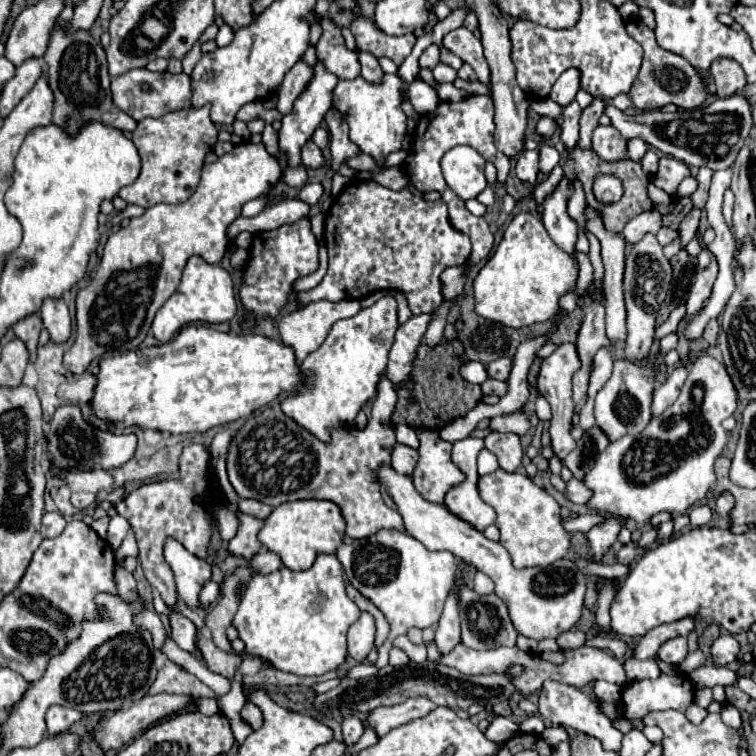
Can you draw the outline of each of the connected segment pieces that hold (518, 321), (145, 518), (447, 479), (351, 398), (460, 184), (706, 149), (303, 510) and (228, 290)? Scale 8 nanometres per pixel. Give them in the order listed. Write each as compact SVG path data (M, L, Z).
M520 212L506 226L502 242L496 246L490 260L480 268L478 276L474 278L474 310L486 320L500 322L510 328L522 328L536 322L546 322L558 316L558 310L560 310L558 300L562 294L566 294L576 286L576 278L578 278L576 262L572 260L572 256L568 256L564 250L560 250L552 242L542 220L536 214Z
M190 444L184 448L180 456L180 478L178 480L160 480L160 482L150 482L142 484L140 488L132 490L126 498L122 498L116 506L118 514L124 516L130 526L136 532L138 540L138 558L144 570L146 580L150 582L152 588L156 588L172 612L168 614L170 618L170 636L180 648L194 648L194 638L196 638L196 626L190 618L182 616L180 612L174 610L174 604L178 602L176 594L176 584L174 584L174 574L164 560L164 542L168 538L176 538L190 554L198 558L208 556L208 546L212 538L212 516L210 516L210 506L214 502L222 502L222 494L218 488L212 486L212 480L208 476L208 464L210 464L210 452L204 444Z
M416 428L416 436L420 440L420 458L412 472L412 482L428 502L442 504L444 494L452 486L458 486L464 480L464 474L450 458L452 444L442 440L438 430Z
M392 296L380 298L376 304L360 310L348 320L338 320L324 344L316 352L308 354L308 358L300 364L304 390L286 396L282 400L282 412L294 418L318 440L330 442L328 434L344 424L350 424L362 404L376 396L376 386L386 370L388 352L398 326L396 300Z
M456 146L448 150L440 162L444 180L460 200L476 198L488 182L484 175L486 161L470 146Z
M738 94L730 98L716 98L714 104L702 106L692 112L652 110L652 112L642 112L638 116L626 116L624 112L608 104L604 114L610 116L612 124L620 130L624 138L642 138L646 144L662 150L668 156L674 156L676 160L688 166L696 166L696 168L708 166L712 170L730 168L734 164L736 154L742 148L744 138L752 128L750 102Z
M296 500L280 504L272 510L272 514L264 520L262 530L258 532L258 540L264 548L277 554L288 570L300 572L308 570L314 564L316 554L334 554L336 548L342 544L344 530L346 522L340 514L340 508L334 502Z
M192 256L184 268L182 282L176 294L168 298L168 302L156 312L152 332L154 338L160 342L168 342L182 326L190 322L208 322L208 324L220 324L228 322L236 314L236 294L230 274L216 264L208 264L200 256Z

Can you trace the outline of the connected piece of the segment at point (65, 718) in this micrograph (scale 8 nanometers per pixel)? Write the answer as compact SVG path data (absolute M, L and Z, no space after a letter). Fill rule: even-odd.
M50 706L50 710L46 712L46 734L54 736L60 732L66 732L80 718L84 718L84 714L78 710L72 710L66 706Z

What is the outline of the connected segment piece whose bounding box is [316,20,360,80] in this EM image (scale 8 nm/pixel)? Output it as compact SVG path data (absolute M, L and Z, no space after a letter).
M324 20L322 28L324 28L324 34L322 34L320 42L316 44L318 60L322 60L324 66L342 80L360 76L358 56L356 56L356 52L350 52L344 46L340 28L332 20Z

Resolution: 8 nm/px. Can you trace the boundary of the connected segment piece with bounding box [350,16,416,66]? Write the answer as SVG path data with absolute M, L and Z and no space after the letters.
M360 16L350 24L350 32L356 38L358 50L372 52L376 58L390 58L394 64L402 64L404 58L410 54L416 36L414 34L404 34L404 36L388 36L384 34L374 20Z

